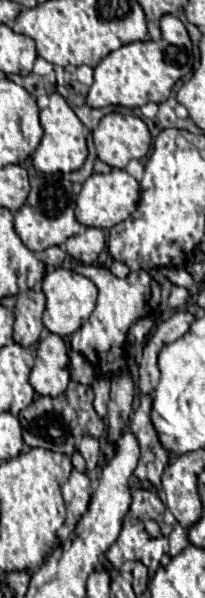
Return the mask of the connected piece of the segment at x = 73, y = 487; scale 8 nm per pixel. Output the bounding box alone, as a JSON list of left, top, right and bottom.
[57,468,91,542]

